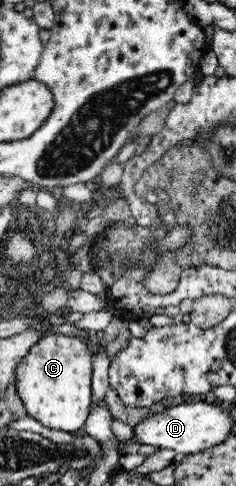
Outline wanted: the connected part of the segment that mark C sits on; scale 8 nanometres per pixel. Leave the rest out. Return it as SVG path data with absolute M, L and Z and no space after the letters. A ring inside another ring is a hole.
M48 333L17 364L16 388L28 416L51 430L81 432L92 408L92 356L85 339Z

